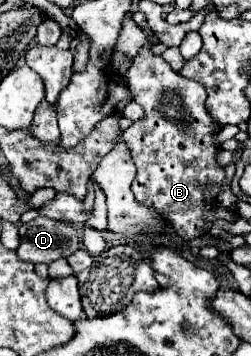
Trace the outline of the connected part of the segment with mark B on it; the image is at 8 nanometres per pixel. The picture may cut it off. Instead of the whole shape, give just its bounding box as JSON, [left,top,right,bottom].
[122,42,224,242]

